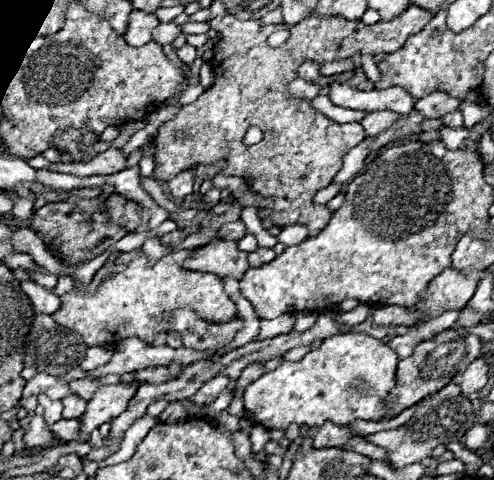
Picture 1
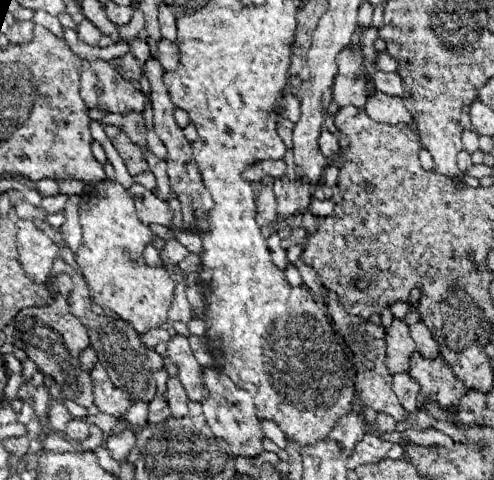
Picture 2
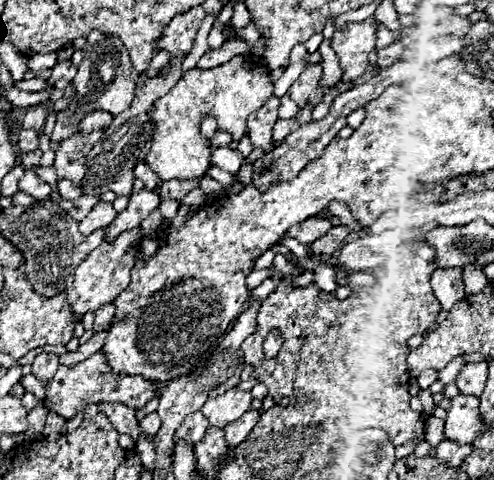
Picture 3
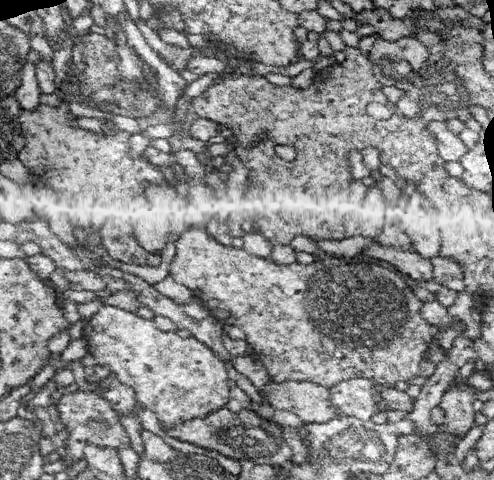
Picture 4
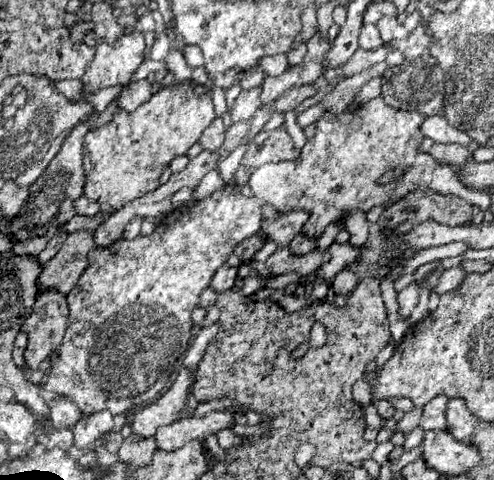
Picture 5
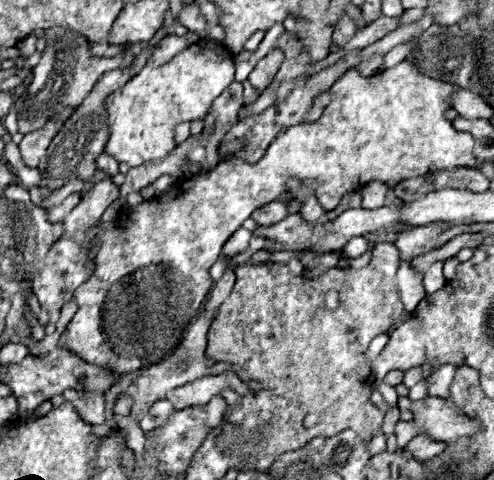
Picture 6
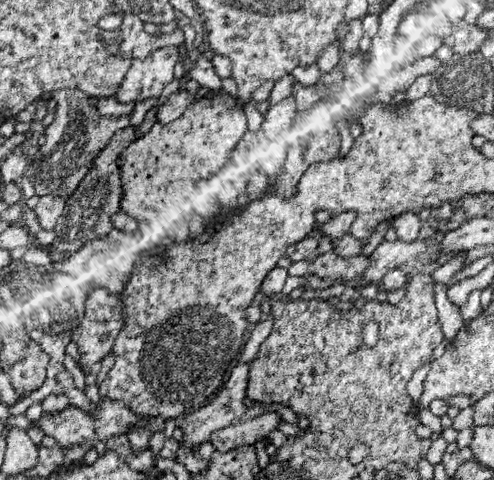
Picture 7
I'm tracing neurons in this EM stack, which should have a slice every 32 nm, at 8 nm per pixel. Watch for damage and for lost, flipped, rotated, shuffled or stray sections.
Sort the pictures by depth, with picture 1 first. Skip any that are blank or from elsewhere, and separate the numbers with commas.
1, 4, 5, 7, 6, 2, 3

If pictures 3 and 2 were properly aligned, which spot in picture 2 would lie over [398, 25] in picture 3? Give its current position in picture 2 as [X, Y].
[110, 48]

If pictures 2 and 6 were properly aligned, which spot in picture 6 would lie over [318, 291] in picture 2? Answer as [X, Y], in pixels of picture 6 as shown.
[215, 296]

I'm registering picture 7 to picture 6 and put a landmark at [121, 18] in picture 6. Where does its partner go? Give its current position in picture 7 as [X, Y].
[129, 75]

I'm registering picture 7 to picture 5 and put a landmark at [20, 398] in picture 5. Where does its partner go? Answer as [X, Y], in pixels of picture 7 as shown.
[74, 404]

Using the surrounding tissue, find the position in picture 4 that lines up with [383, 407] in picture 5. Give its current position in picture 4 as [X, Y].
[309, 54]

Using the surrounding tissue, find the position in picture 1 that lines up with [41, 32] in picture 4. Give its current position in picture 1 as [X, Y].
[4, 250]

